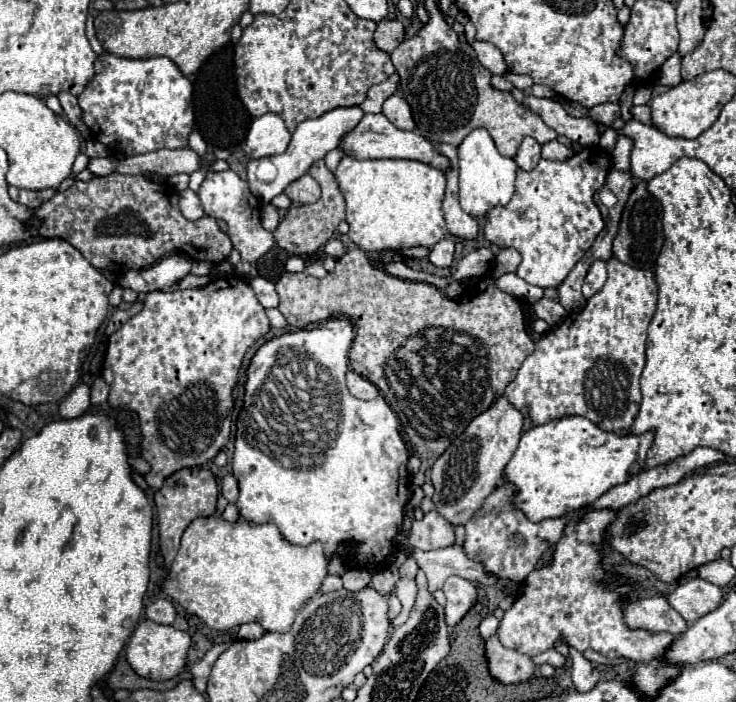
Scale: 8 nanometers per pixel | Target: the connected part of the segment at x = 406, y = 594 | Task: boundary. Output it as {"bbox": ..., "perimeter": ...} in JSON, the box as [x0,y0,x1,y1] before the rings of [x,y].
{"bbox":[392,578,418,626],"perimeter":[[[400,578],[400,580],[396,582],[396,596],[398,596],[400,602],[402,602],[402,612],[400,612],[398,618],[392,620],[392,626],[400,626],[402,622],[406,622],[406,618],[410,616],[410,610],[412,610],[412,606],[414,606],[416,592],[418,592],[418,588],[416,588],[416,582],[414,582],[414,580],[402,580],[402,578]]]}

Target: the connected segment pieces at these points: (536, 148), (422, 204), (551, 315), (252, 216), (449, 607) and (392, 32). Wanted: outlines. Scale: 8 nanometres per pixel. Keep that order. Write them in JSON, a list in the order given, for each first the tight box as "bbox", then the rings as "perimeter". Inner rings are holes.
[{"bbox":[514,138,542,170],"perimeter":[[[524,138],[514,160],[522,170],[534,170],[540,160],[540,150],[542,150],[542,146],[534,138]]]},{"bbox":[334,156,446,250],"perimeter":[[[344,156],[334,172],[340,190],[346,200],[346,222],[350,226],[348,238],[362,250],[404,250],[414,246],[432,248],[438,240],[442,240],[446,232],[444,214],[442,214],[442,198],[446,188],[444,172],[432,168],[418,160],[356,160]]]},{"bbox":[534,298,566,326],"perimeter":[[[542,298],[534,304],[534,314],[542,320],[546,320],[550,326],[556,326],[558,322],[562,322],[562,318],[566,316],[566,310],[562,308],[560,302],[556,300],[548,300],[548,298]]]},{"bbox":[198,170,274,262],"perimeter":[[[210,170],[198,190],[200,202],[204,206],[204,212],[212,218],[220,218],[228,224],[228,236],[234,244],[234,248],[240,252],[242,260],[256,262],[262,254],[266,254],[274,244],[274,234],[262,228],[260,222],[260,208],[262,202],[250,192],[248,182],[240,180],[240,176],[234,170],[214,172]]]},{"bbox":[442,576,476,628],"perimeter":[[[450,576],[444,586],[442,586],[444,594],[446,594],[446,606],[444,606],[444,618],[448,628],[456,626],[466,612],[476,604],[476,586],[472,582],[468,582],[466,578],[460,576]]]},{"bbox":[374,20,404,52],"perimeter":[[[382,20],[374,30],[374,42],[382,52],[392,52],[404,40],[404,26],[398,20]]]}]

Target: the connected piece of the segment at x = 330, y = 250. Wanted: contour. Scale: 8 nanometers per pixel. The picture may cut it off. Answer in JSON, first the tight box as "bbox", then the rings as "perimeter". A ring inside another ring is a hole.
{"bbox":[324,238,346,258],"perimeter":[[[332,238],[332,240],[330,240],[326,246],[324,246],[324,252],[326,252],[328,256],[332,256],[332,258],[340,258],[340,256],[346,252],[346,248],[344,248],[342,240]]]}

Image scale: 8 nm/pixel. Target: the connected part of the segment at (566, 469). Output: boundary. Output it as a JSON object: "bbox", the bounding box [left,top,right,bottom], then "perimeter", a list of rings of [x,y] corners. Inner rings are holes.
{"bbox":[502,416,652,522],"perimeter":[[[564,416],[522,434],[514,458],[504,468],[502,480],[516,488],[512,502],[532,522],[564,518],[566,512],[590,506],[604,492],[638,474],[644,468],[652,442],[652,432],[640,436],[614,434],[600,430],[588,418]]]}

